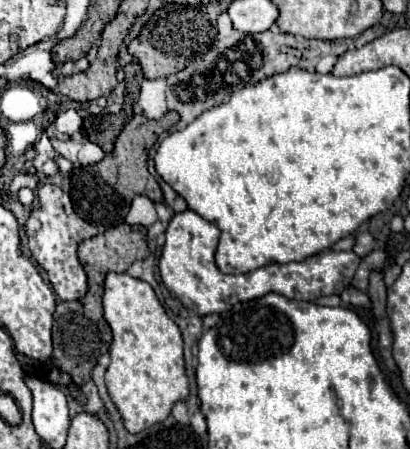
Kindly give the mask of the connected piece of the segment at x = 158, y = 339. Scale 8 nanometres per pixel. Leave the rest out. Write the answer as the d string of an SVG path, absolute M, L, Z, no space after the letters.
M110 273L104 281L104 319L112 329L110 365L106 369L106 387L118 407L124 427L140 433L164 421L176 401L188 397L188 379L184 373L182 335L178 325L166 315L154 289L126 273Z

